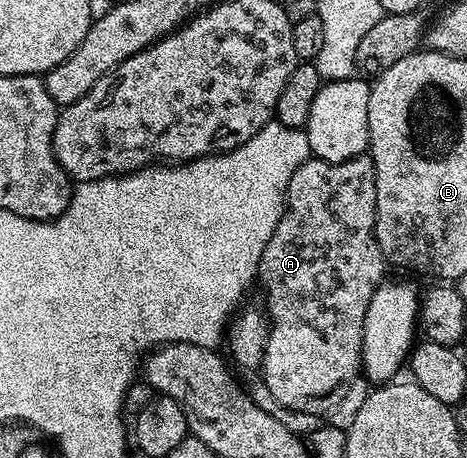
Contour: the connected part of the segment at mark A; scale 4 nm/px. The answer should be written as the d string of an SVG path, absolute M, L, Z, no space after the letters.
M368 154L358 155L356 159L348 159L342 163L328 163L322 159L311 157L299 167L291 177L289 188L285 194L285 212L281 215L279 225L267 241L267 249L263 249L263 257L257 266L257 279L259 287L266 291L264 310L271 320L269 336L265 346L265 357L260 368L265 371L263 382L275 397L278 407L290 407L299 413L311 413L312 415L328 416L328 411L333 411L349 395L357 375L362 374L361 369L361 342L363 341L363 323L367 317L368 306L371 305L373 294L377 292L383 280L386 278L385 267L387 260L379 249L379 241L375 237L375 221L377 220L377 206L375 205L375 165Z

